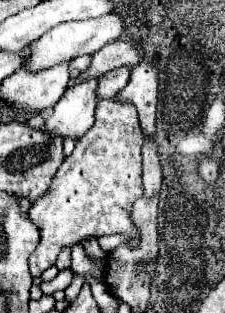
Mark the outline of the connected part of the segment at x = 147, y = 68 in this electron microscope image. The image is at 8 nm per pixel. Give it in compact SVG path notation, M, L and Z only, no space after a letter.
M141 62L131 70L129 84L117 94L117 100L129 102L139 112L139 124L145 138L155 134L155 108L157 108L157 68L151 62Z

